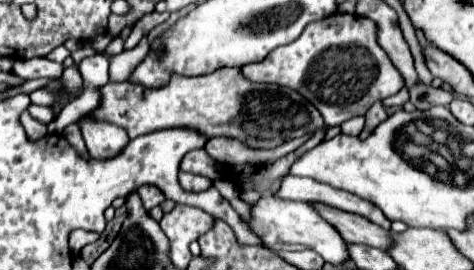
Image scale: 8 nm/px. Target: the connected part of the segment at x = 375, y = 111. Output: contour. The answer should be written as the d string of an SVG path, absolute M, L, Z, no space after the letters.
M377 101L368 109L368 113L366 113L366 125L364 125L364 129L362 129L362 133L360 133L360 139L366 139L372 131L374 131L374 127L378 125L378 123L382 123L384 119L388 117L387 111L382 105L382 101Z

